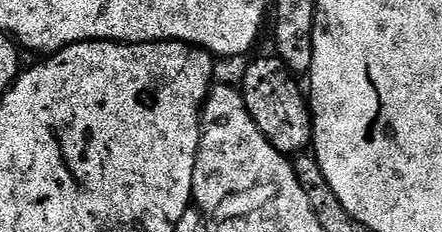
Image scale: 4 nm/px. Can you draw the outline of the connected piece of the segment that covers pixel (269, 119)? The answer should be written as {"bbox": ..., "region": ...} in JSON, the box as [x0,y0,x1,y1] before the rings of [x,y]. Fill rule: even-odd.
{"bbox":[241,55,313,155],"region":[[[274,55],[259,57],[243,73],[241,92],[253,123],[265,135],[265,139],[278,153],[298,155],[310,150],[313,145],[313,118],[308,98],[299,90],[287,64]]]}

